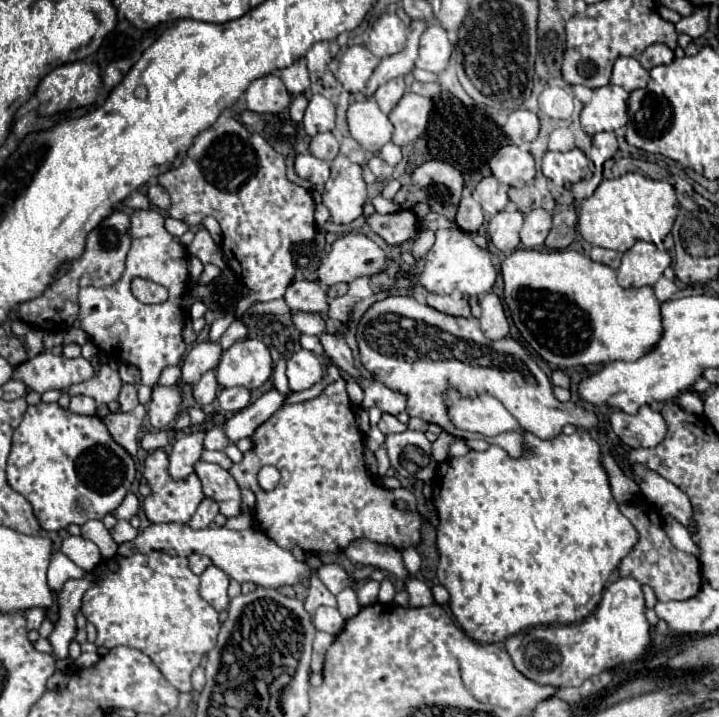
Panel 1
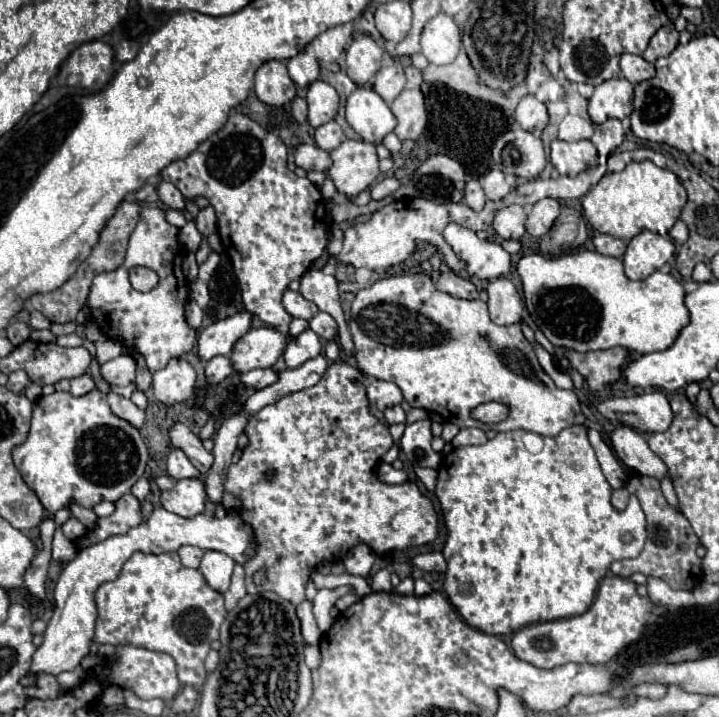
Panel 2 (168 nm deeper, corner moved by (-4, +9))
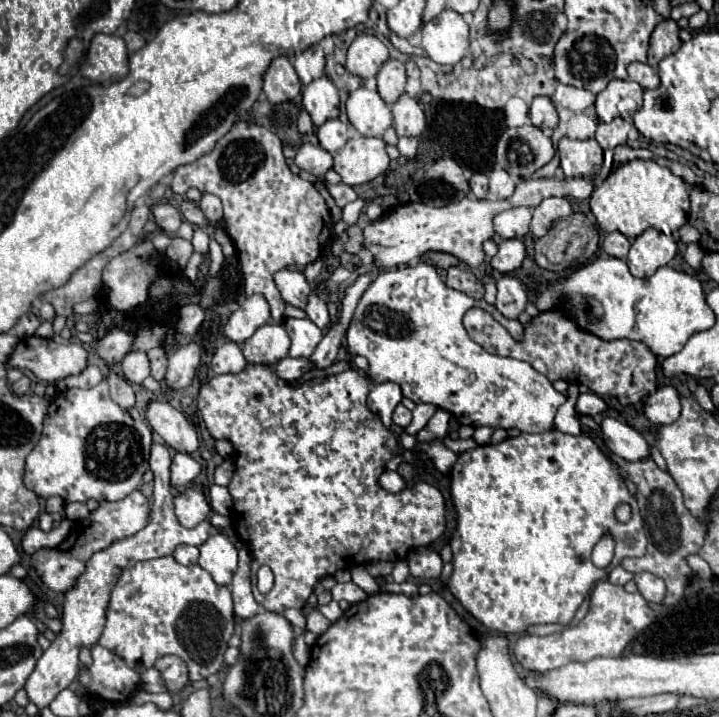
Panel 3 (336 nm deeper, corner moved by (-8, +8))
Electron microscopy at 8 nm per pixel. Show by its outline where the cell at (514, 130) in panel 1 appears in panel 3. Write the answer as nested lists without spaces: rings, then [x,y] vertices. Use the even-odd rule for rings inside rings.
[[[535,97],[531,101],[529,119],[539,129],[553,129],[553,127],[557,127],[557,121],[559,121],[557,111],[555,111],[551,99],[547,99],[547,97]]]

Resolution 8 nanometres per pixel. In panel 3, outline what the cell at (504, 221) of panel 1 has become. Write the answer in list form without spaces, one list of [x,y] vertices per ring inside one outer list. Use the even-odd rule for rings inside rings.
[[[513,207],[495,215],[495,233],[501,239],[523,239],[531,230],[531,209],[529,207]]]

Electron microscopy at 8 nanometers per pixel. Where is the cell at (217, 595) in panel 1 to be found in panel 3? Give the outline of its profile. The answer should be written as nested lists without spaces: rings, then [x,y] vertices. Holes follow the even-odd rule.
[[[225,535],[209,537],[201,547],[199,565],[211,573],[217,585],[229,585],[238,567],[238,550]]]

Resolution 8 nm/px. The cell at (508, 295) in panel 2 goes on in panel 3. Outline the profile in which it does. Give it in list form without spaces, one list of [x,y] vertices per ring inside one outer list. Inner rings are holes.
[[[503,275],[497,281],[497,303],[495,303],[495,307],[499,309],[499,313],[503,317],[517,319],[519,313],[525,311],[527,301],[529,301],[527,291],[517,277]]]

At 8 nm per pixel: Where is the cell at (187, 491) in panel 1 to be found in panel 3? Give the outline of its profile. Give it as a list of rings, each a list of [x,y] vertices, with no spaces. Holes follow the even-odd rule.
[[[187,487],[183,493],[175,497],[175,513],[183,527],[195,527],[203,519],[209,517],[209,503],[205,495],[193,487]]]

